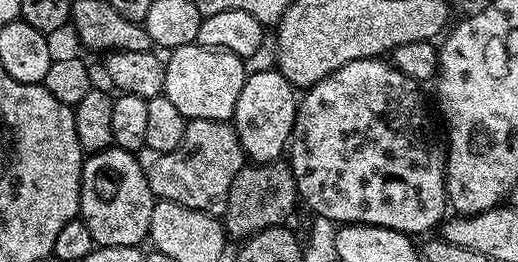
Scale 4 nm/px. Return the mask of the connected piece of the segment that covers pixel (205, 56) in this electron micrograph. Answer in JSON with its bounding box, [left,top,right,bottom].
[163,42,249,121]

